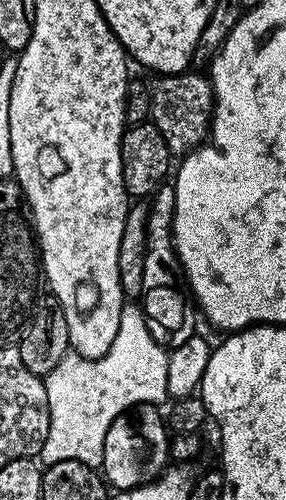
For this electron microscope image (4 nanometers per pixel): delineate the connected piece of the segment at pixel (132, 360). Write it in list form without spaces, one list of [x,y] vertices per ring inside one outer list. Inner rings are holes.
[[[125,303],[118,334],[114,334],[114,342],[102,358],[87,360],[75,354],[66,355],[46,377],[51,384],[66,384],[66,390],[58,390],[64,392],[64,398],[48,398],[50,430],[39,459],[45,465],[73,460],[99,469],[104,462],[106,430],[113,422],[141,406],[160,406],[169,399],[167,365],[168,352],[150,334],[141,305]],[[82,384],[100,384],[100,390],[76,390]],[[118,384],[124,386],[118,388]]]

